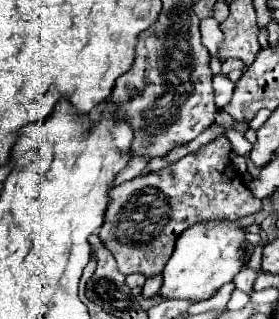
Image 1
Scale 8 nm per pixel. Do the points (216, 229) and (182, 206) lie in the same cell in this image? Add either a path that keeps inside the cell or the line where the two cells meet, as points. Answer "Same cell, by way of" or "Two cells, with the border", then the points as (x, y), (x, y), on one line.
Two cells, with the border (162, 275), (169, 258), (173, 255), (177, 238), (189, 226), (194, 226), (197, 222), (210, 221), (210, 219), (216, 219), (216, 217), (241, 219)

